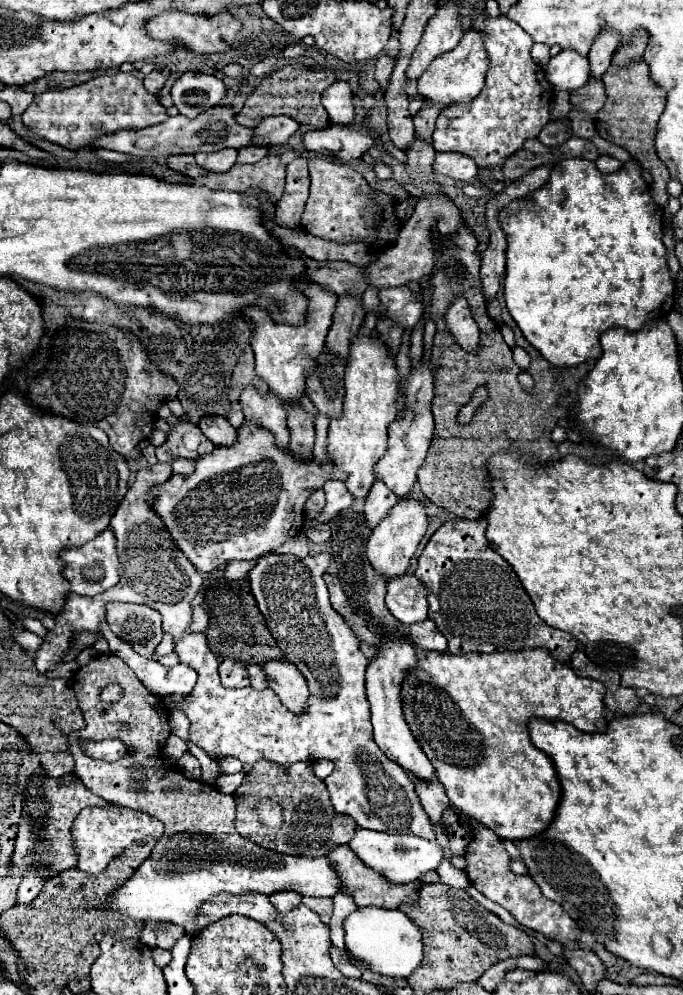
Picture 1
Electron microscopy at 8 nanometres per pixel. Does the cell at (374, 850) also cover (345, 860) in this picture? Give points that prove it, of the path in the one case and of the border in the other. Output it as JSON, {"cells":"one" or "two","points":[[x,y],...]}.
{"cells":"two","points":[[348,845],[351,851],[356,853],[357,859],[360,859],[361,863],[364,863],[365,867],[369,868],[369,871],[374,871],[382,877]]}

